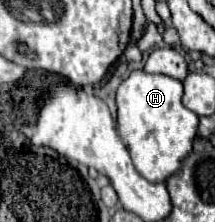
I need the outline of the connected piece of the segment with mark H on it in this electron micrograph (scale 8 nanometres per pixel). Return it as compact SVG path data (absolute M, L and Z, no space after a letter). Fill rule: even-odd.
M142 70L130 72L130 76L116 90L116 106L118 106L118 134L128 148L128 154L134 162L134 168L150 182L164 182L170 174L178 172L182 158L190 154L192 142L198 134L198 116L190 112L182 104L182 82L164 74L148 74Z

